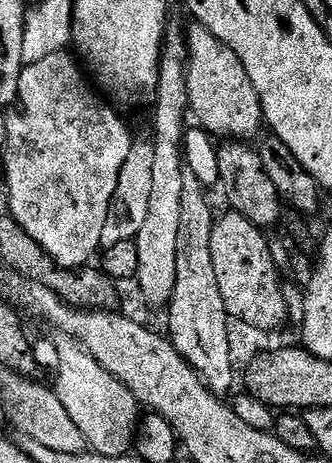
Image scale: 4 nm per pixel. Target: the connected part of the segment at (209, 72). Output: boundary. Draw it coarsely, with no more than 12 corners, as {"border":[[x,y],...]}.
{"border":[[186,30],[189,113],[215,139],[257,139],[260,96],[228,44]]}

